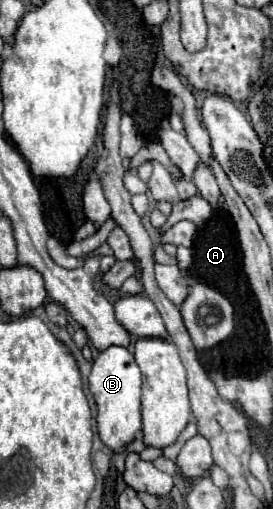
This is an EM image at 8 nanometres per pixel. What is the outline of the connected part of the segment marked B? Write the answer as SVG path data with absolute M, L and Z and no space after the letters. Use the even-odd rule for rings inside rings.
M108 346L102 350L92 364L92 372L88 376L90 392L98 406L98 434L102 442L114 452L122 452L128 442L132 442L142 430L140 416L140 388L142 374L134 362L134 354L124 346Z

